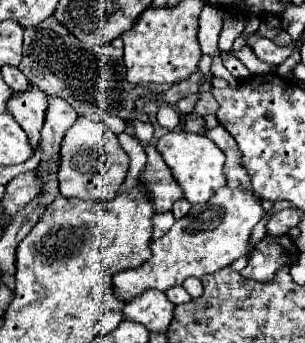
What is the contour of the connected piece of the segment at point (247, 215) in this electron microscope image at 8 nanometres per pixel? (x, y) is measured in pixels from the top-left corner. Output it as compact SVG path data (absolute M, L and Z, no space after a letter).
M222 187L204 205L192 205L190 213L178 219L164 237L152 241L152 257L146 263L142 263L138 269L128 269L114 275L116 297L126 303L142 295L146 289L166 291L170 287L182 285L188 277L200 279L228 267L232 261L248 253L248 237L262 215L264 209L252 193Z

